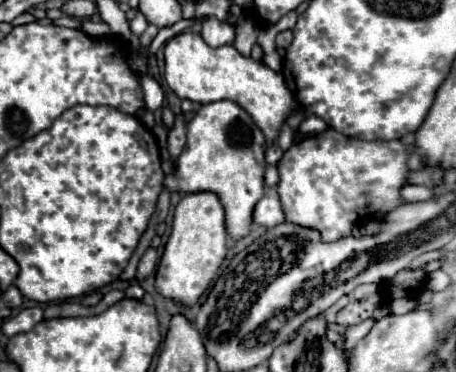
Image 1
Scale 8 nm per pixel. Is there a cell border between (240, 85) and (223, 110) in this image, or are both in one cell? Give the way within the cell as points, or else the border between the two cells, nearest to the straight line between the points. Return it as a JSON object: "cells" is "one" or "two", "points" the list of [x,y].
{"cells":"two","points":[[197,105],[223,100],[234,101],[253,118],[257,127],[264,133],[268,146]]}

